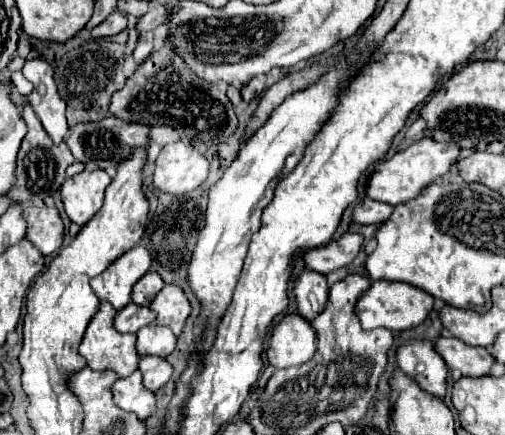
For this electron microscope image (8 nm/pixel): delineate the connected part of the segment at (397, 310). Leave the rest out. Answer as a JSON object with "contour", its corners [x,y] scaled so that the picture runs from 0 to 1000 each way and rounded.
{"contour":[[[735,644],[735,657],[707,685],[703,699],[703,722],[723,759],[739,759],[739,754],[766,754],[778,763],[810,759],[838,745],[853,713],[857,713],[853,676],[806,648],[770,648],[770,644]]]}

